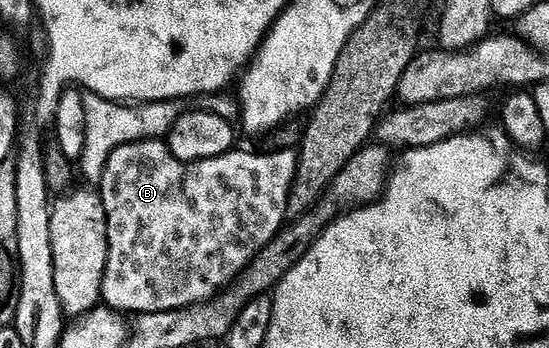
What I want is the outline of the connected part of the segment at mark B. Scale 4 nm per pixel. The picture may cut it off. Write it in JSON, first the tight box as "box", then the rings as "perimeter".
{"box":[100,140,299,316],"perimeter":[[[142,140],[118,145],[102,174],[100,193],[106,209],[111,249],[104,272],[102,302],[109,309],[130,316],[203,306],[218,297],[259,252],[278,237],[284,226],[282,221],[288,218],[290,195],[298,177],[299,155],[290,150],[249,154],[234,148],[212,159],[181,162],[165,141],[138,141]]]}

